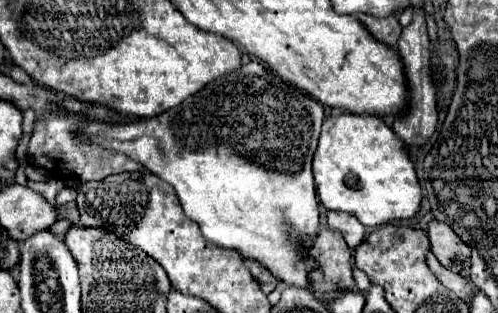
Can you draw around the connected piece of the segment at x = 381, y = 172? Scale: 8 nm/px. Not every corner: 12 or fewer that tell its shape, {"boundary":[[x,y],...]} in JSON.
{"boundary":[[328,116],[312,168],[326,210],[374,228],[422,188],[376,116]]}

